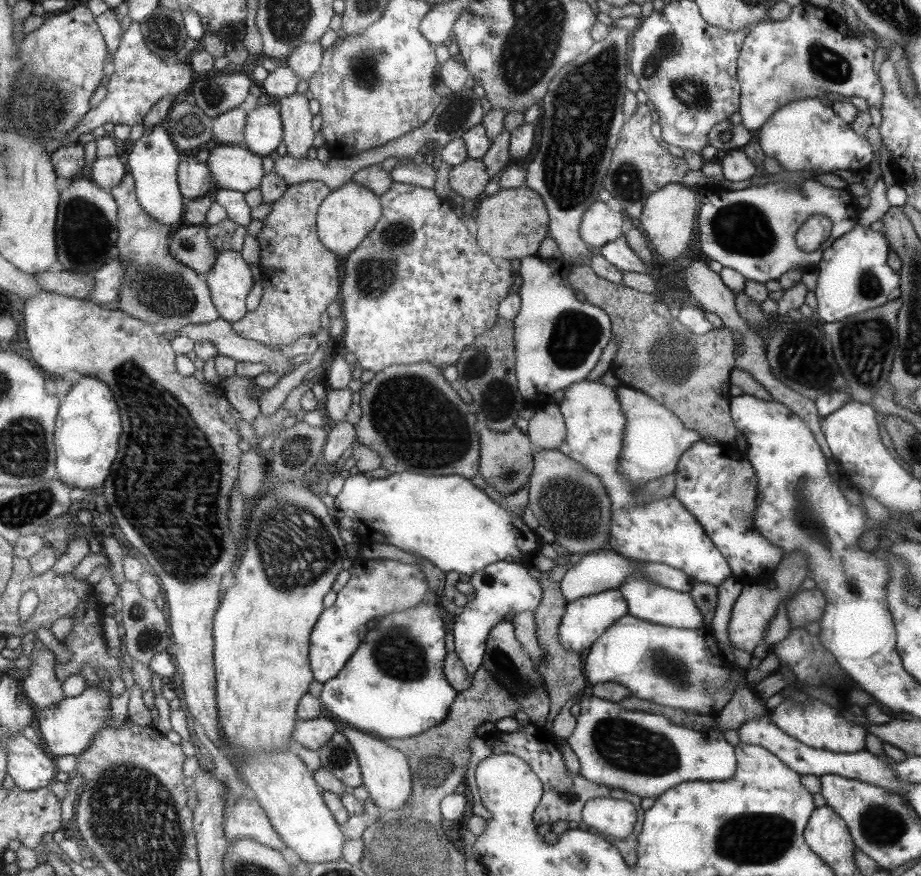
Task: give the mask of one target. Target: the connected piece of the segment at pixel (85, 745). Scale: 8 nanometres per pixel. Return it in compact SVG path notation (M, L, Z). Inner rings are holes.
M103 685L103 689L100 686L85 688L80 695L67 697L51 708L37 709L35 717L48 754L58 758L65 755L80 756L86 752L98 734L112 722L115 700L115 696Z

